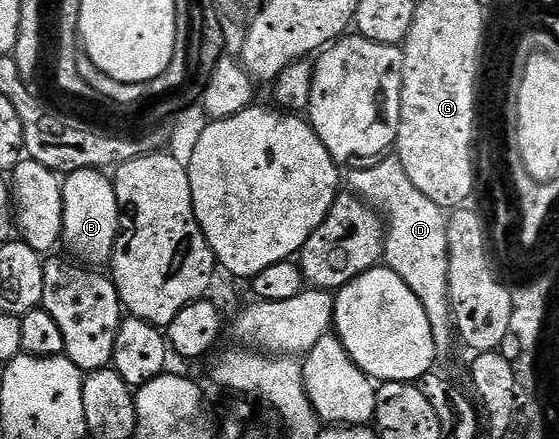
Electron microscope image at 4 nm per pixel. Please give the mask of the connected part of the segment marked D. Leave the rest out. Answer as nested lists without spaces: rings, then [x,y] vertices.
[[[385,156],[379,161],[372,163],[369,168],[364,166],[352,169],[347,182],[351,184],[350,189],[357,193],[364,201],[369,203],[378,213],[385,215],[386,238],[384,265],[392,269],[401,280],[413,290],[413,294],[419,298],[421,306],[429,318],[435,344],[435,357],[443,362],[447,359],[455,343],[455,327],[453,325],[452,310],[449,304],[449,245],[447,244],[447,232],[449,231],[448,217],[446,211],[441,206],[435,204],[433,200],[424,196],[407,176],[406,169],[396,156]]]

